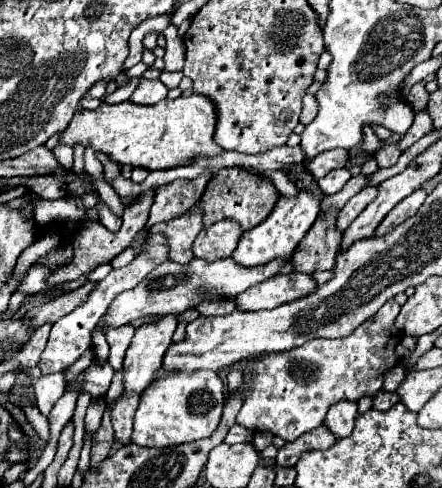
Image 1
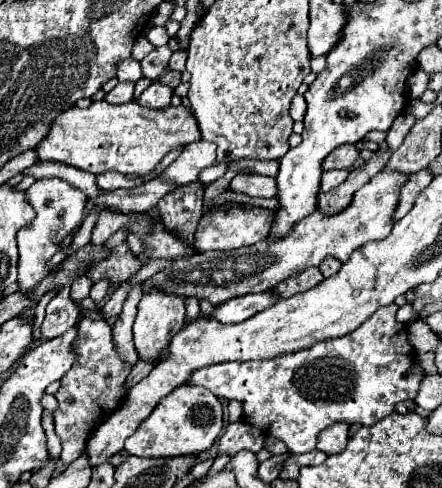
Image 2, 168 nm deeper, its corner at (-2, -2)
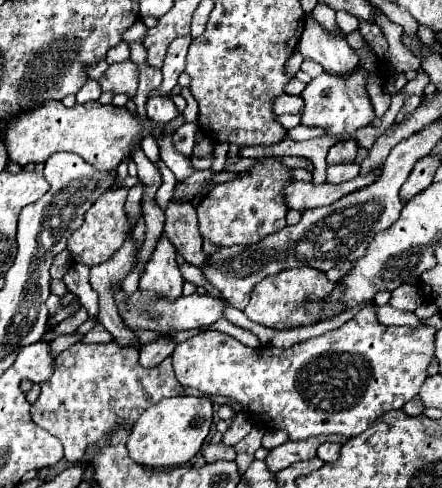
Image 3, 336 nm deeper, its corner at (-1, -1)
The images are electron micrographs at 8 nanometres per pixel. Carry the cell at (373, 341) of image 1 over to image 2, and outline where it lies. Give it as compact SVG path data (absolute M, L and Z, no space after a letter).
M394 303L380 307L356 331L338 339L314 343L308 351L296 351L296 355L278 355L276 359L262 359L256 363L220 363L202 367L188 377L188 385L206 387L220 399L240 401L244 407L244 421L258 427L264 435L282 439L290 453L308 453L316 449L316 439L322 429L334 423L374 425L390 415L396 403L416 397L424 373L416 369L416 353L408 343L408 327L396 321L396 311L398 307Z

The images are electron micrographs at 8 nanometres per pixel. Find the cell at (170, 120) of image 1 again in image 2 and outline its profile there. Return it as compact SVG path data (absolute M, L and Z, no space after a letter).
M92 101L90 107L80 109L80 107L70 107L68 111L62 111L56 117L56 123L52 123L52 127L48 129L48 135L34 147L36 155L40 161L56 161L56 163L66 163L72 165L76 169L84 169L88 173L106 173L106 171L118 171L122 175L146 175L150 173L160 159L180 147L180 145L188 145L192 141L200 139L200 131L198 131L198 123L192 115L190 109L186 109L184 105L178 107L166 107L166 109L144 109L140 107L136 101L130 103L122 103L122 105L110 105L108 101Z

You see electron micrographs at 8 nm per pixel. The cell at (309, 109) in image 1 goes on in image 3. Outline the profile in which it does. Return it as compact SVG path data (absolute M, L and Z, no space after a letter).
M281 94L275 100L275 114L301 114L303 112L303 98Z

